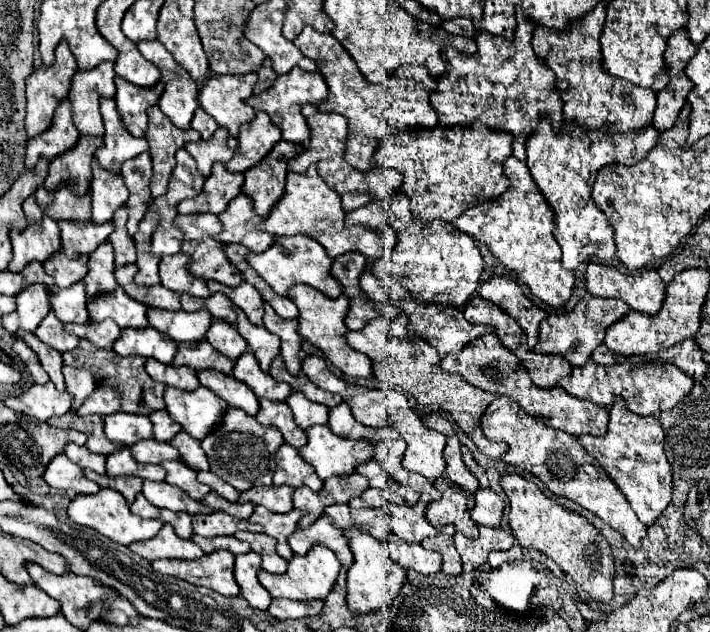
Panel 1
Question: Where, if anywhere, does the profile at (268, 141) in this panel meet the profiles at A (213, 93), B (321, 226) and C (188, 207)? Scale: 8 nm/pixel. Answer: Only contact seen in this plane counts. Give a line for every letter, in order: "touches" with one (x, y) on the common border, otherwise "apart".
A: touches (244, 123)
B: apart
C: touches (232, 172)

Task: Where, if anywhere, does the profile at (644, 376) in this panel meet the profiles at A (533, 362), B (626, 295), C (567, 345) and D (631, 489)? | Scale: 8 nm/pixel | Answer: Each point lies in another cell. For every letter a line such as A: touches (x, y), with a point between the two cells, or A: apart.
A: touches (563, 376)
B: apart
C: touches (582, 365)
D: touches (630, 409)

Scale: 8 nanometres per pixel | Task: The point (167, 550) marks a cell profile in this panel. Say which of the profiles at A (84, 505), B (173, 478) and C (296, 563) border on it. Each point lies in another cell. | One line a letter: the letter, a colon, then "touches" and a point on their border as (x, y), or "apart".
A: touches (147, 538)
B: apart
C: apart

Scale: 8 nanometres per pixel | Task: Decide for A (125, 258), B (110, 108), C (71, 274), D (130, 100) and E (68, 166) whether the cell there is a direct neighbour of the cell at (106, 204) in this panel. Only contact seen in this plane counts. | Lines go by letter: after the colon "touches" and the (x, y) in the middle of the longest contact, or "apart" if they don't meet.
A: touches (116, 210)
B: touches (104, 169)
C: apart
D: apart
E: touches (91, 175)

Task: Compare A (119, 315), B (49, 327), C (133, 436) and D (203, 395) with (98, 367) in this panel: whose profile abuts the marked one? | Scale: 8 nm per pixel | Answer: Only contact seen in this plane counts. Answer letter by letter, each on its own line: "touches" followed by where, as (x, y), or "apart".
A: apart
B: touches (73, 348)
C: touches (134, 412)
D: touches (164, 399)

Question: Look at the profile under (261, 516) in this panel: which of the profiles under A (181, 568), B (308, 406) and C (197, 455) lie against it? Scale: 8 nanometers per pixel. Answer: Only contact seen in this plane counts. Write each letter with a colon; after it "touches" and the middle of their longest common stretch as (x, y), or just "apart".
A: apart
B: apart
C: apart

